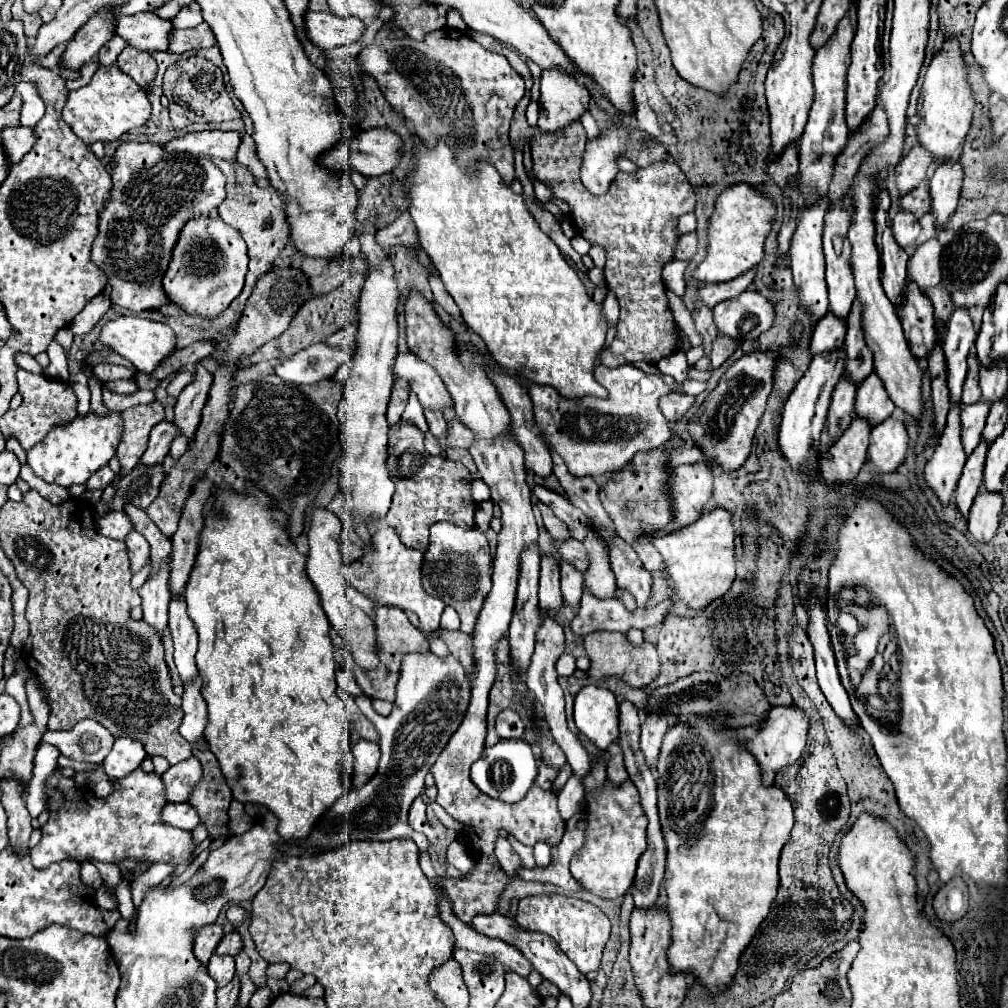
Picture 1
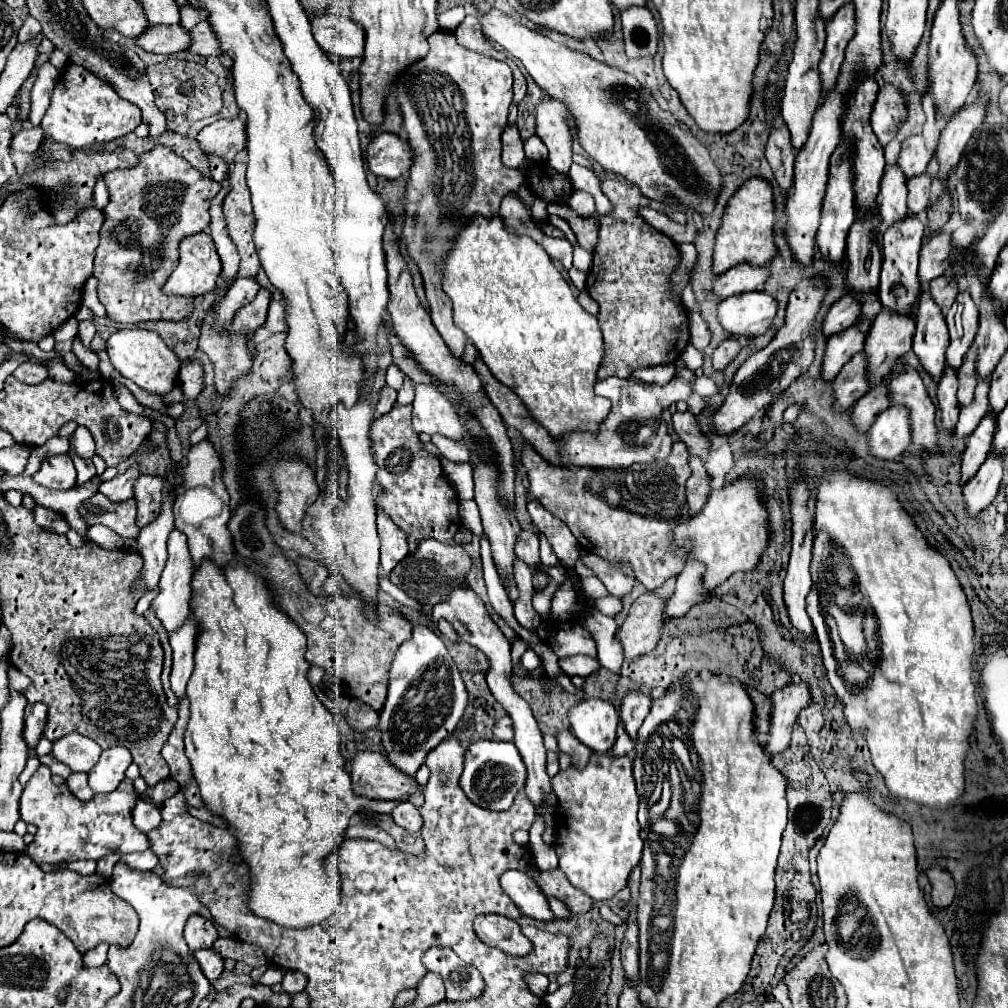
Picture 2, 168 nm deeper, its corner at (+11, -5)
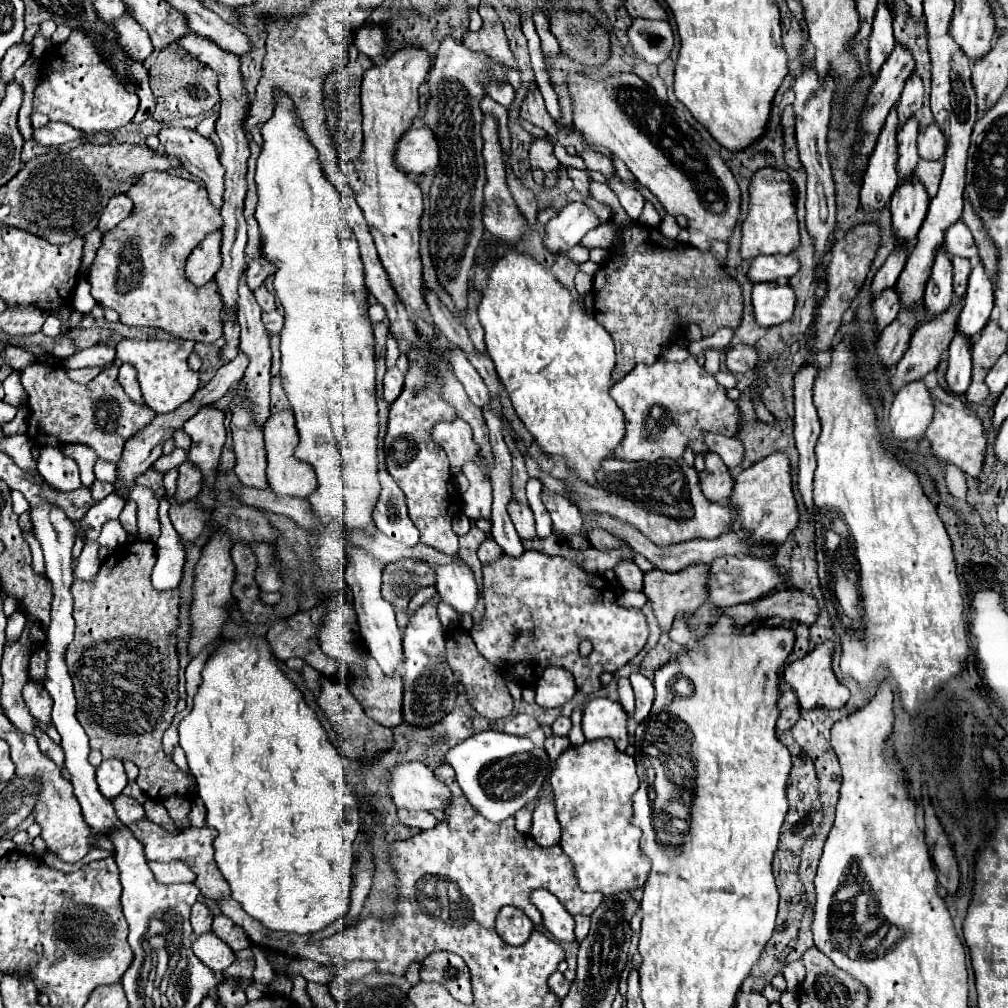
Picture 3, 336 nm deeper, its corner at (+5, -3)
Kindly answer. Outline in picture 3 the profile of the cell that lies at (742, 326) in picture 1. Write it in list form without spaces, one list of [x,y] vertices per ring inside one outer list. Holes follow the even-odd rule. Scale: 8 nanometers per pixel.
[[[756,283],[752,287],[754,321],[760,327],[772,327],[792,317],[796,297],[784,283]]]

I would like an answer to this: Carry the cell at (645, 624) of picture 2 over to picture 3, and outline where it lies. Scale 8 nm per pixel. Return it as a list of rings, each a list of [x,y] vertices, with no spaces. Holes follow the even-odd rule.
[[[690,565],[678,573],[652,569],[644,575],[642,591],[652,603],[652,611],[662,633],[668,633],[672,629],[672,623],[678,615],[692,615],[706,601],[706,579],[708,579],[708,565]]]

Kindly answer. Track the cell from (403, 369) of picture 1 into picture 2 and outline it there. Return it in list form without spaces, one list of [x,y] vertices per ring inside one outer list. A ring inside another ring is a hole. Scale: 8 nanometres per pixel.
[[[414,385],[414,387],[416,387],[412,413],[414,431],[428,435],[444,435],[452,441],[462,441],[466,431],[458,413],[454,413],[450,401],[446,401],[442,393],[434,389],[434,385]]]

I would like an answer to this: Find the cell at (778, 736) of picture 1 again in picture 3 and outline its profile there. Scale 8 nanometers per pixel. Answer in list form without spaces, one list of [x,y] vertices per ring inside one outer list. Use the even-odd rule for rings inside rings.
[[[826,641],[818,647],[814,647],[814,651],[808,653],[804,659],[798,659],[798,661],[786,665],[782,675],[784,675],[784,681],[788,685],[792,685],[794,693],[798,697],[798,705],[800,705],[802,713],[810,711],[810,709],[816,709],[816,707],[840,709],[850,697],[848,689],[832,673],[832,641]]]

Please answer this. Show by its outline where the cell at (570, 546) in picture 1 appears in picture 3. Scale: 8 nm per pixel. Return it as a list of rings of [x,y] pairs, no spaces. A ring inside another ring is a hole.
[[[622,559],[616,567],[614,573],[618,577],[618,583],[628,589],[628,591],[640,591],[642,589],[642,577],[644,573],[638,569],[638,565],[632,559]]]

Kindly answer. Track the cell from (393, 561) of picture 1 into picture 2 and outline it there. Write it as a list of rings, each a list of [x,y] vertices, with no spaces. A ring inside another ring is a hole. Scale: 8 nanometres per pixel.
[[[374,483],[372,491],[376,503],[376,529],[380,535],[380,567],[382,573],[390,573],[398,565],[398,561],[402,561],[408,555],[408,541],[406,533],[390,517],[386,517],[386,513],[380,507],[380,497],[384,495],[382,485]]]

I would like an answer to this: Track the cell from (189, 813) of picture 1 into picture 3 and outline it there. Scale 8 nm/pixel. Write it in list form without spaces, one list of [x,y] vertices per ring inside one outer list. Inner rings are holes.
[[[118,795],[116,799],[112,799],[112,805],[114,805],[114,809],[116,809],[118,819],[120,819],[124,825],[132,825],[132,823],[138,823],[138,821],[146,819],[144,805],[138,803],[138,801],[132,799],[132,797]]]

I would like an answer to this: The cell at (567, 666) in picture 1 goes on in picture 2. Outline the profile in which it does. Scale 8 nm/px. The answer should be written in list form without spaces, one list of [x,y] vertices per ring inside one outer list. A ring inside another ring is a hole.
[[[564,623],[552,637],[552,651],[558,657],[578,655],[578,653],[596,657],[596,643],[580,623],[578,625]]]

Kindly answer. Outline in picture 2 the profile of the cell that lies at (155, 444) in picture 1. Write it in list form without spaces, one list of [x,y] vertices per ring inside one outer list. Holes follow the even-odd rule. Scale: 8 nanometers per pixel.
[[[130,467],[124,475],[114,477],[112,481],[106,481],[100,485],[100,493],[104,493],[110,501],[126,501],[132,497],[132,489],[130,489],[130,481],[134,477],[138,477],[138,469]]]

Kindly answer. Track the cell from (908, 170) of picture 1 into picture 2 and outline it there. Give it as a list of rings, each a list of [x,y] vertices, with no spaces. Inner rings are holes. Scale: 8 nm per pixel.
[[[914,135],[914,137],[908,137],[906,141],[902,141],[898,165],[906,173],[906,177],[914,177],[914,175],[920,175],[926,171],[926,165],[932,159],[932,155],[934,155],[934,151],[924,145],[922,135]]]

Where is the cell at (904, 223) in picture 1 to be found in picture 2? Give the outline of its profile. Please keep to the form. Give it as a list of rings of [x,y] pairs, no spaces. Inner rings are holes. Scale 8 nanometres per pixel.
[[[894,163],[888,167],[880,179],[880,193],[878,193],[878,205],[880,215],[884,219],[884,229],[908,215],[906,209],[906,175],[904,171]]]

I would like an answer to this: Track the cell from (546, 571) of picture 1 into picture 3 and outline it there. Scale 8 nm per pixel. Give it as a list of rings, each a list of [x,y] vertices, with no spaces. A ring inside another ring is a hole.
[[[510,501],[508,503],[508,513],[510,519],[520,535],[522,541],[534,541],[536,539],[536,525],[534,525],[534,515],[532,509],[528,505],[520,505],[518,501]]]

